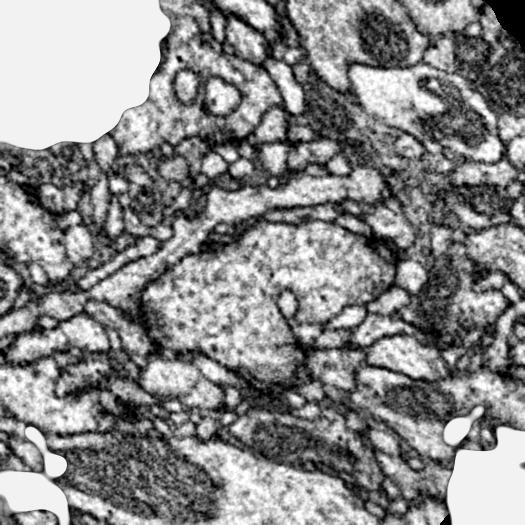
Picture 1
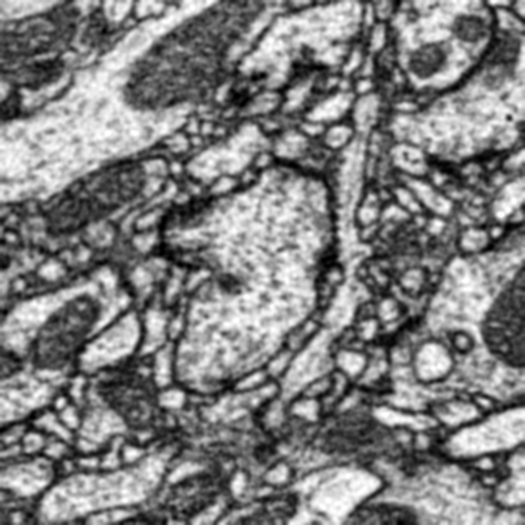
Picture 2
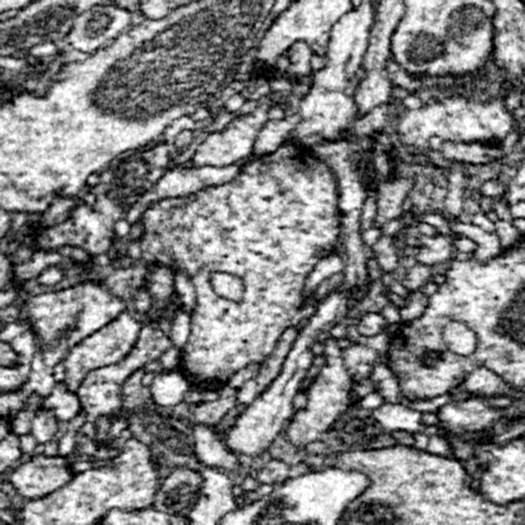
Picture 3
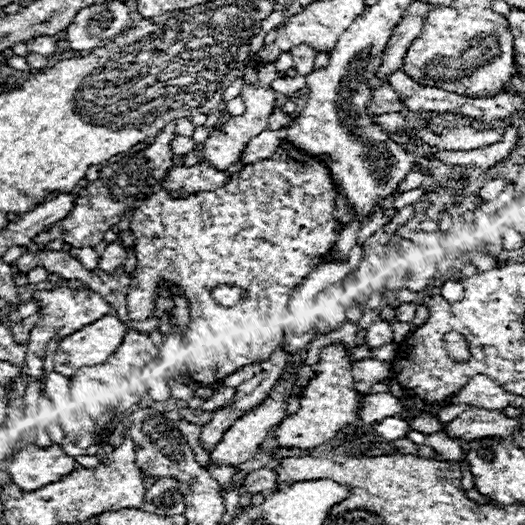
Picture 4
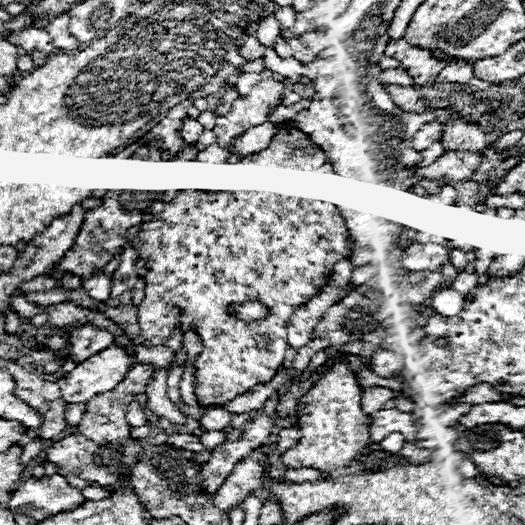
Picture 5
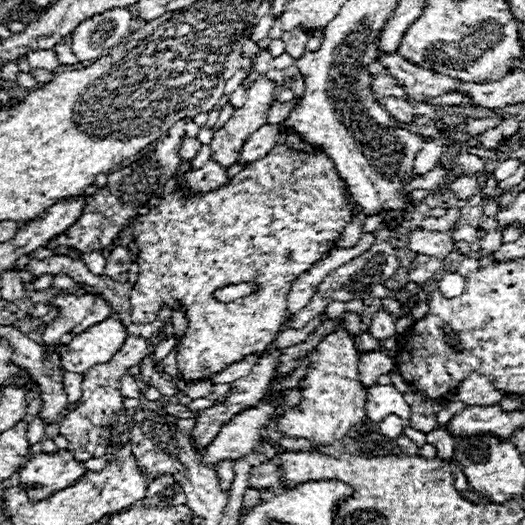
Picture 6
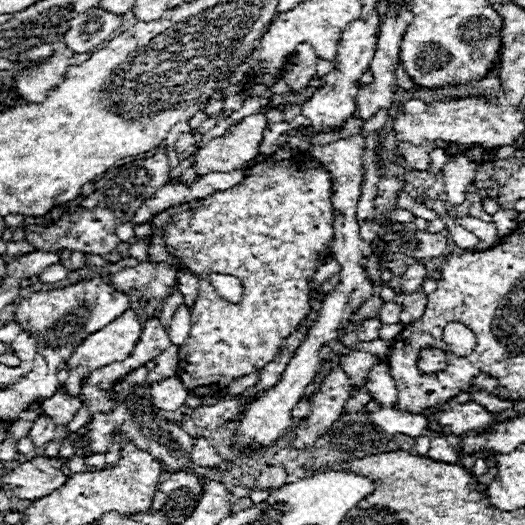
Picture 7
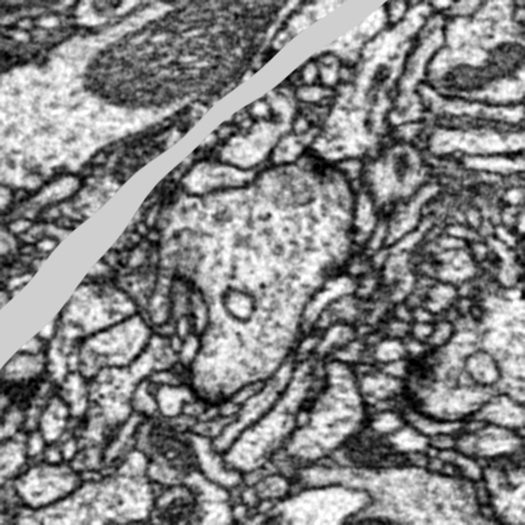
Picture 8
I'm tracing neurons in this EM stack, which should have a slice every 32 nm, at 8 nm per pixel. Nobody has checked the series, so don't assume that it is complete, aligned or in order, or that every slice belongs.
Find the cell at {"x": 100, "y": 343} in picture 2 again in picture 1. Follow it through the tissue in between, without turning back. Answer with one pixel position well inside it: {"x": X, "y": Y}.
{"x": 404, "y": 353}

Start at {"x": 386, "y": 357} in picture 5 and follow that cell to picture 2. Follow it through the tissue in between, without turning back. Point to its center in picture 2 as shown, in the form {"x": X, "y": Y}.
{"x": 368, "y": 330}

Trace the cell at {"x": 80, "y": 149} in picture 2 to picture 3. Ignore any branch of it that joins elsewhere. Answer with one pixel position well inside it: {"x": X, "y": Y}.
{"x": 20, "y": 156}

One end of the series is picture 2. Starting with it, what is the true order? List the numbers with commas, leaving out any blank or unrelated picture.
2, 1, 7, 3, 8, 4, 6, 5

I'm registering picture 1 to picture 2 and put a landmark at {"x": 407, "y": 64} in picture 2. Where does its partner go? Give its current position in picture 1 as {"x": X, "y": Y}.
{"x": 7, "y": 302}

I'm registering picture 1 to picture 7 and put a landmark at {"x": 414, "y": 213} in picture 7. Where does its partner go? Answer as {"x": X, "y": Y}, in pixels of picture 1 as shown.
{"x": 120, "y": 209}

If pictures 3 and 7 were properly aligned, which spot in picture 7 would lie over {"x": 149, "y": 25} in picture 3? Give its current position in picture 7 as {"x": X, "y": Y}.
{"x": 142, "y": 27}

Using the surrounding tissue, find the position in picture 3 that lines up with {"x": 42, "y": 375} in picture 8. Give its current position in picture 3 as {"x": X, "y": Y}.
{"x": 28, "y": 385}

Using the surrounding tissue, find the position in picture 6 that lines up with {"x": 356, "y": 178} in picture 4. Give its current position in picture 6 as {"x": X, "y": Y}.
{"x": 360, "y": 166}

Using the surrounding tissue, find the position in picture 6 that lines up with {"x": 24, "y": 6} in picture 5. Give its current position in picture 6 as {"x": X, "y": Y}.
{"x": 28, "y": 25}

